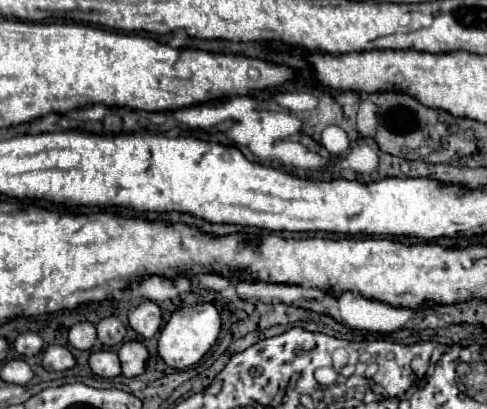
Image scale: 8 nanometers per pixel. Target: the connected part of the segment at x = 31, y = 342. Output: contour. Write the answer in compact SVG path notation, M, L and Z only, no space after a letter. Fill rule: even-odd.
M22 333L18 339L16 339L16 351L24 357L32 357L32 355L38 355L42 351L42 337L36 335L36 333Z

